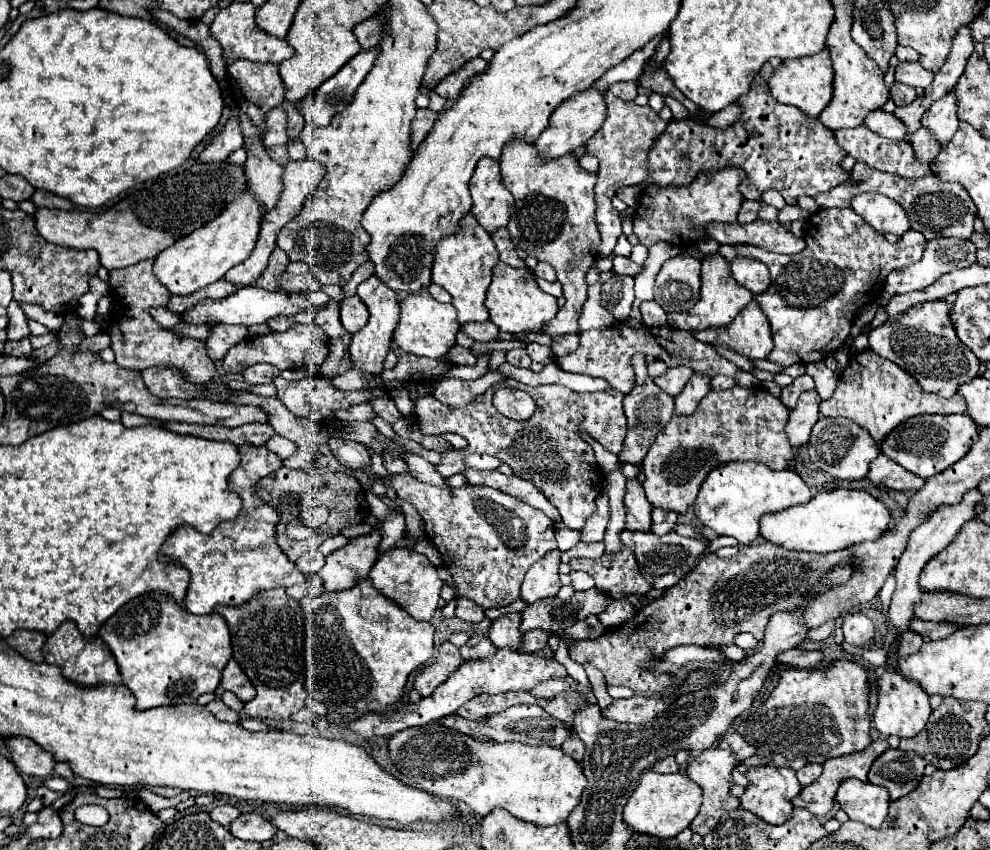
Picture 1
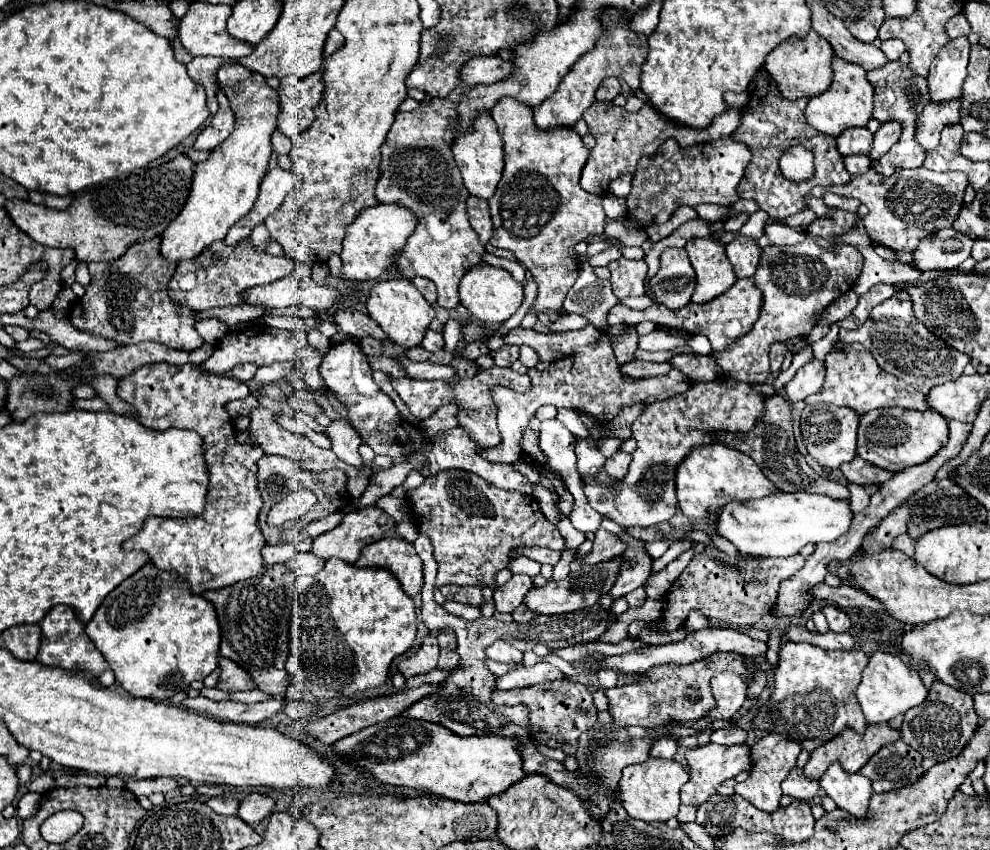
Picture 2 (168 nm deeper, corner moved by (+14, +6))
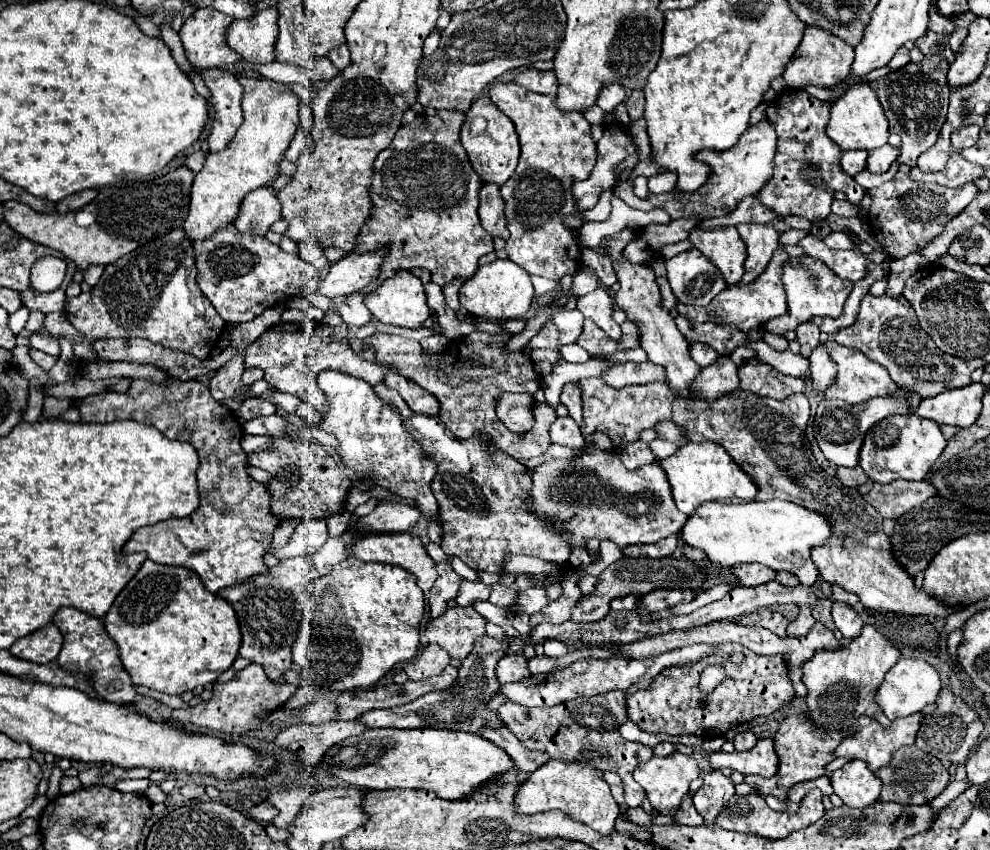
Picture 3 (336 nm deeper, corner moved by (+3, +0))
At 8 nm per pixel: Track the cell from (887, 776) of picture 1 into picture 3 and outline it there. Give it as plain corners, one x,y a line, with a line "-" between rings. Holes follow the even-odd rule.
915,745
899,749
899,753
893,755
889,765
877,771
877,777
883,781
881,801
893,801
893,803
905,803
905,805
925,805
931,799
935,799
949,783
951,773
941,765
937,757
931,757
929,753
923,753

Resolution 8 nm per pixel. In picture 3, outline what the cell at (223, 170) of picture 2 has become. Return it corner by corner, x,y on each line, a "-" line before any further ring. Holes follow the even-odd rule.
239,77
239,83
245,89
241,101
243,123
227,149
219,153
207,153
205,165
195,175
191,187
189,217
183,223
183,229
191,237
191,241
207,239
217,229
231,225
239,213
241,199
249,191
265,187
277,177
279,161
283,159
283,153
287,151
299,127
303,101
289,87
265,77

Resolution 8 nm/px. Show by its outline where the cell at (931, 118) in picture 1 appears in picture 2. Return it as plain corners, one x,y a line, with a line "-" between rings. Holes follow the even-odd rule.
966,37
952,39
950,43
946,43
946,47
940,49
936,59
932,61
930,75
928,75
932,103
952,101
962,95
968,51
970,51
970,43

